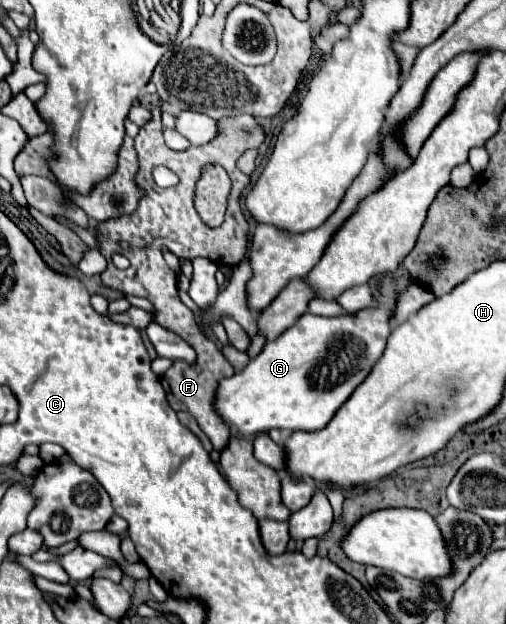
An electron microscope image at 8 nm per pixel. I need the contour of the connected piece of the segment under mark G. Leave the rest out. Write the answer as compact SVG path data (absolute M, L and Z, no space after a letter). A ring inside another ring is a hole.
M382 277L376 287L378 305L362 309L358 315L318 317L304 313L274 343L266 343L260 355L240 373L222 379L216 393L216 411L244 437L254 437L274 427L290 431L316 431L326 427L380 359L392 329L396 297L402 283L418 285L418 279Z

